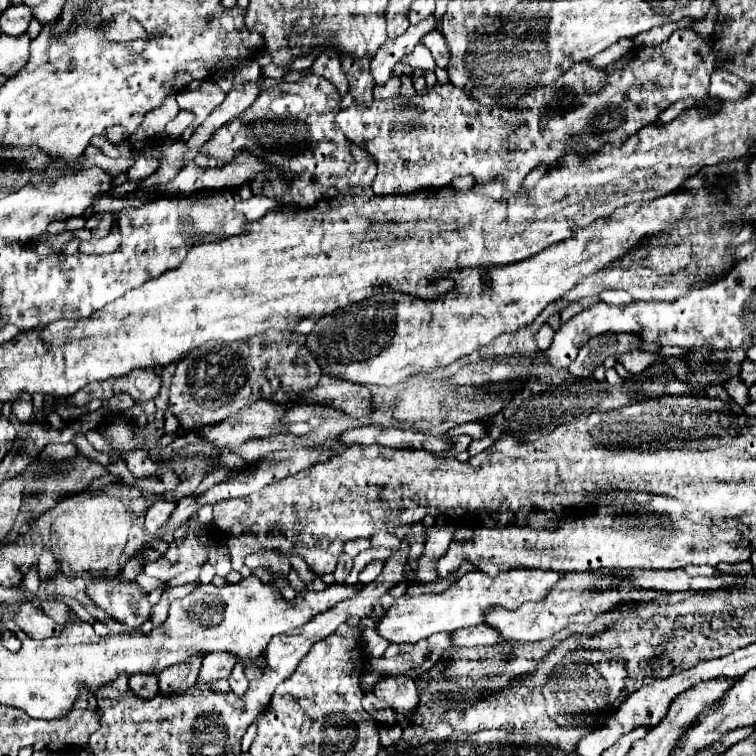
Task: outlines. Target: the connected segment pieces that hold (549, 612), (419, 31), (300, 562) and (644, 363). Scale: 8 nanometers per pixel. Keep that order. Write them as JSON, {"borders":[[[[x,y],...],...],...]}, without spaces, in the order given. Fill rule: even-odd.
{"borders":[[[[573,572],[565,574],[545,596],[545,600],[539,602],[527,602],[519,606],[517,610],[505,610],[505,608],[493,608],[485,612],[485,624],[499,632],[501,640],[507,642],[539,642],[545,638],[551,638],[559,630],[563,630],[569,624],[589,624],[599,612],[605,612],[617,604],[631,602],[631,594],[639,592],[635,586],[631,588],[629,582],[621,582],[615,578],[601,576],[597,572]]],[[[431,14],[423,22],[409,26],[405,34],[387,40],[385,46],[381,46],[381,50],[377,50],[377,54],[371,60],[371,74],[375,84],[385,84],[391,78],[391,70],[401,60],[401,56],[409,54],[415,48],[415,44],[419,44],[419,40],[433,28],[435,28],[435,16]]],[[[295,554],[295,556],[291,558],[291,568],[303,578],[303,582],[307,582],[307,580],[311,580],[311,578],[315,576],[315,572],[307,566],[307,562],[303,560],[303,556],[297,556],[297,554]]],[[[631,350],[625,354],[619,354],[617,360],[627,368],[627,372],[631,374],[641,374],[643,370],[647,370],[653,362],[659,362],[659,358],[651,352],[643,352],[643,350]]]]}

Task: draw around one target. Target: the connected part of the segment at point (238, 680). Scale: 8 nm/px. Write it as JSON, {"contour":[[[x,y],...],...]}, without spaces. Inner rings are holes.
{"contour":[[[237,664],[233,668],[233,672],[229,676],[229,684],[233,685],[233,692],[238,696],[242,696],[243,691],[247,691],[249,681],[244,674],[243,664]]]}

